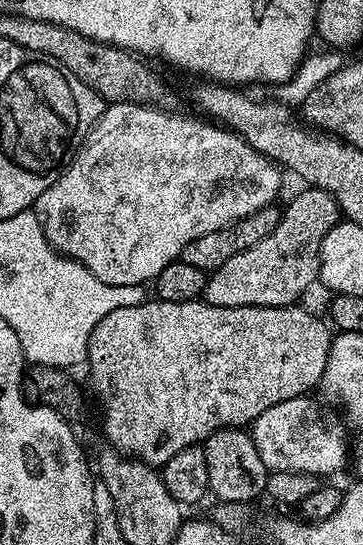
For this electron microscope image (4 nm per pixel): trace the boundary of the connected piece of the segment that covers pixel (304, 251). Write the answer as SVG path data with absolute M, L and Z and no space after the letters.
M304 188L304 191L289 204L288 207L283 207L278 224L274 228L274 232L270 232L262 240L258 240L258 244L254 244L250 248L246 248L246 252L238 252L234 256L230 256L230 260L226 260L226 264L222 264L222 268L211 271L208 274L208 282L204 285L203 301L221 306L222 308L242 308L243 306L291 306L301 301L300 297L311 288L312 285L317 285L320 276L320 245L322 240L326 240L326 232L330 232L330 228L334 228L337 222L341 221L340 206L330 197L325 190L315 188Z

